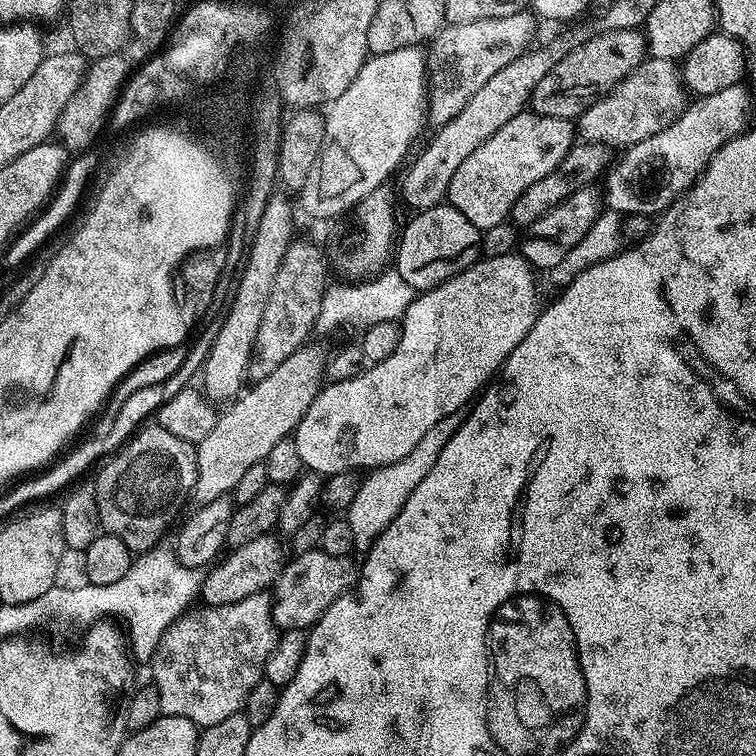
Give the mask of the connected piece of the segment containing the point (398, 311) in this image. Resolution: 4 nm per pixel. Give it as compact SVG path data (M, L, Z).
M394 268L385 269L371 280L339 283L329 285L324 291L322 310L316 319L317 333L330 332L342 324L363 330L378 322L399 321L416 297L416 290Z

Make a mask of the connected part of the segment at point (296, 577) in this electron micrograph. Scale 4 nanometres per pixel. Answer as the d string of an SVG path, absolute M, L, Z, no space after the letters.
M319 550L293 555L271 589L272 620L280 630L308 630L321 614L358 579L358 564L352 556L331 556Z

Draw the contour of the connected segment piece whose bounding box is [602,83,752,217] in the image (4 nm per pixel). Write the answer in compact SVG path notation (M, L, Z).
M739 83L718 90L718 94L697 96L680 117L666 126L666 130L631 145L607 173L608 185L602 188L607 207L624 216L642 214L651 217L671 209L699 180L714 154L749 127L748 111L752 108L752 100L747 90Z

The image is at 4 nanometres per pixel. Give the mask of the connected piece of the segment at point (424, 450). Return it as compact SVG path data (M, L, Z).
M459 415L442 418L442 422L426 430L422 442L418 442L418 446L414 446L410 454L406 454L404 458L398 458L398 462L390 462L381 468L371 469L361 479L358 494L354 497L354 502L350 502L346 513L350 530L354 530L354 542L357 549L371 548L372 543L386 530L386 526L394 522L398 510L406 506L406 498L414 494L414 486L418 486L418 482L422 482L422 478L430 474L430 466L438 462L438 454L442 454L442 446L446 446L448 439L458 430L460 421Z

